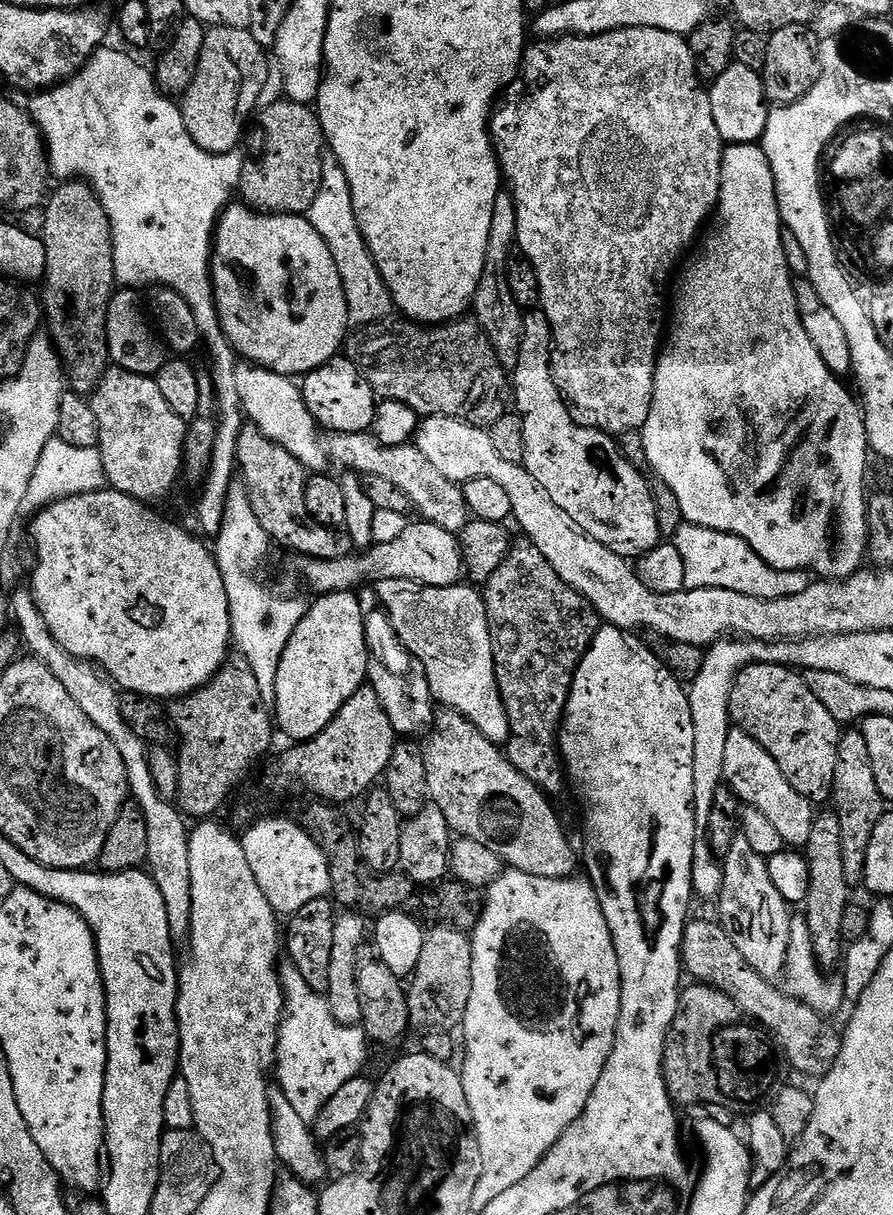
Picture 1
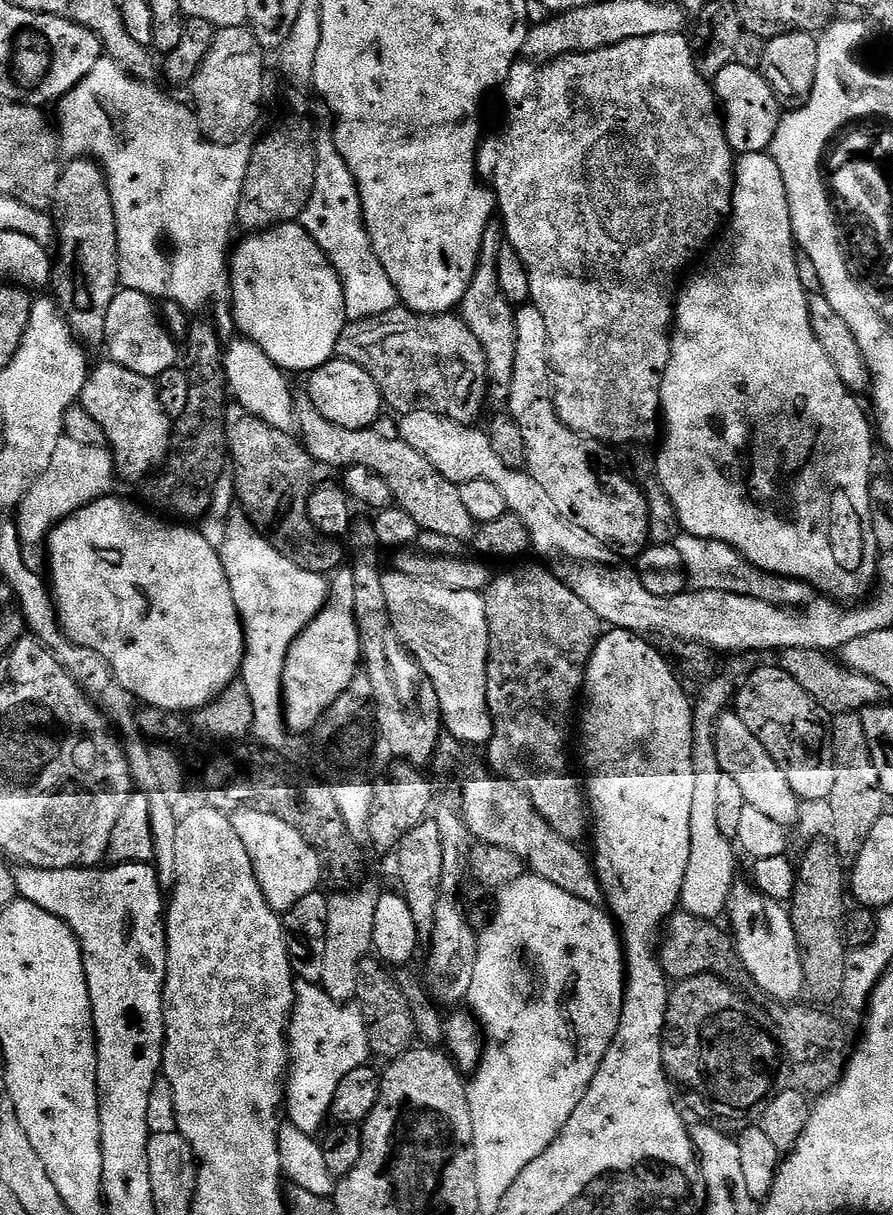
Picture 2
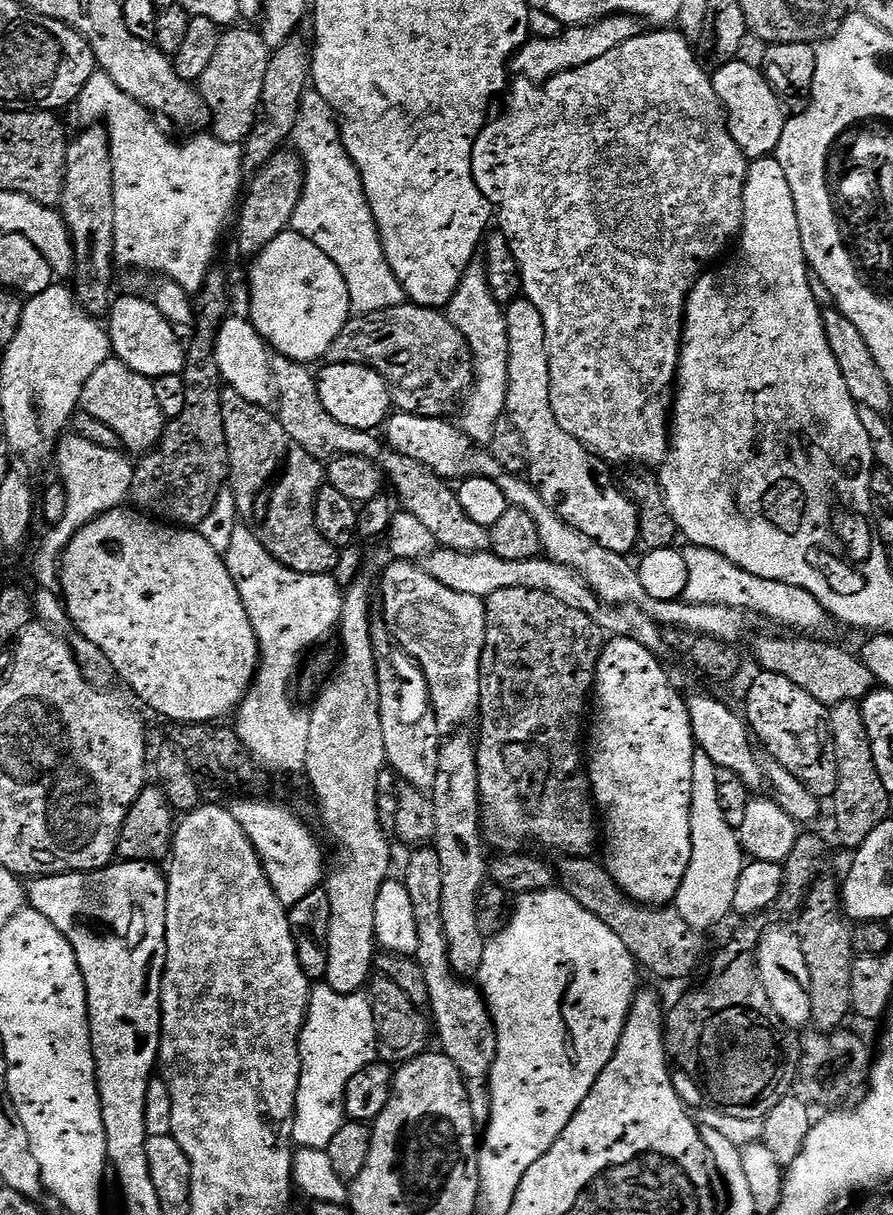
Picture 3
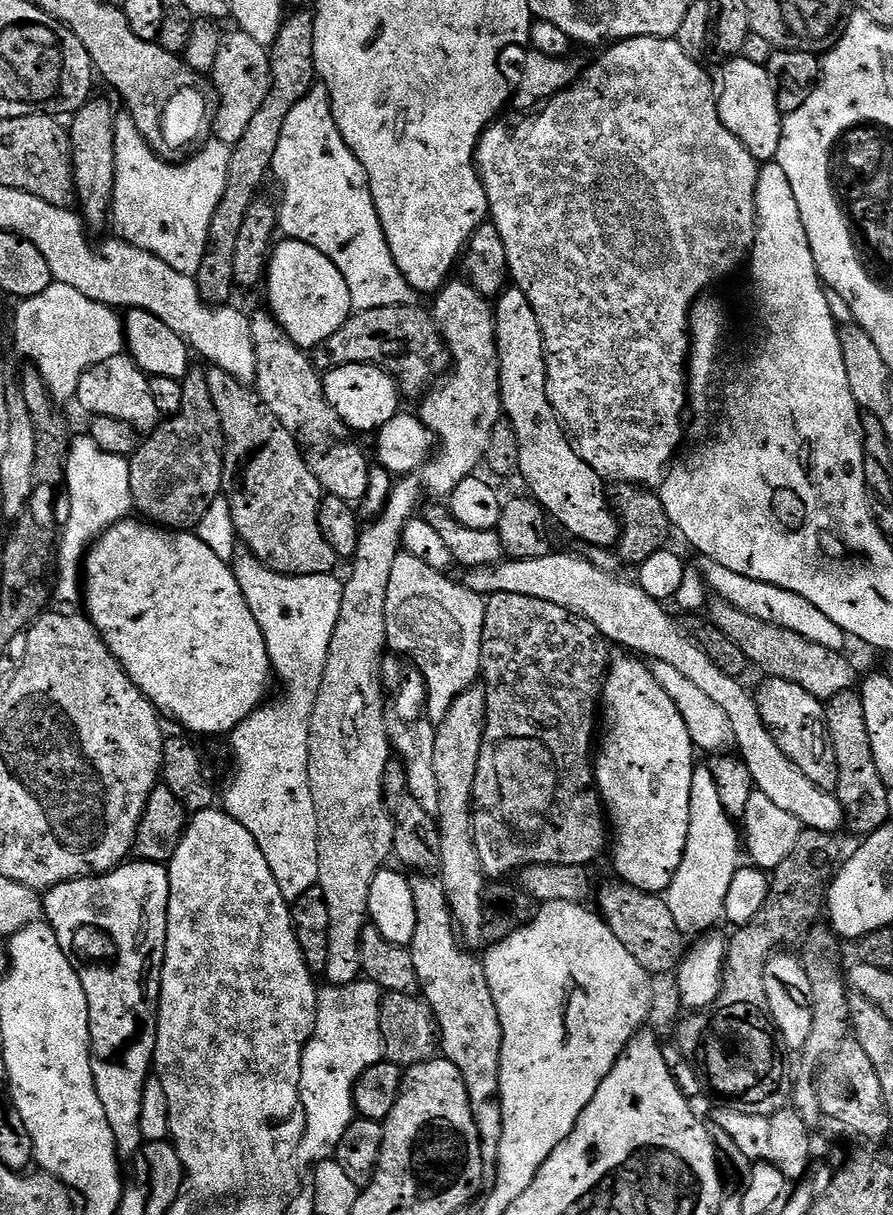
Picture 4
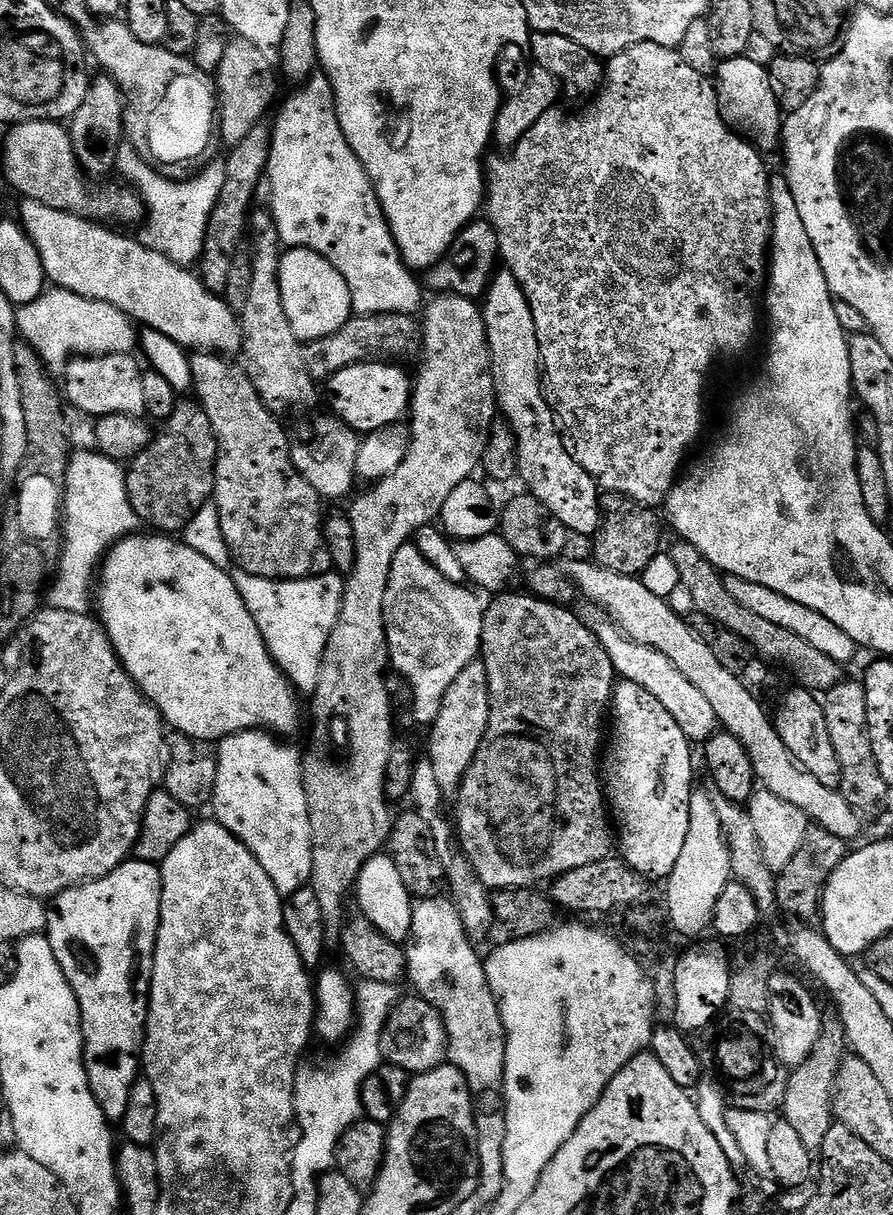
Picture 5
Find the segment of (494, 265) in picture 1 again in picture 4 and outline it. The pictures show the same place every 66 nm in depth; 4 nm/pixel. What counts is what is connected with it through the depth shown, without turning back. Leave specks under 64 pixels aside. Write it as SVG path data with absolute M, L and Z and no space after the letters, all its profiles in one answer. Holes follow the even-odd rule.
M456 279L435 293L433 300L436 301L430 307L430 315L448 346L450 371L443 377L444 384L437 383L419 401L421 404L418 409L420 421L438 441L434 455L419 469L418 477L430 495L441 498L451 496L458 482L473 475L477 471L476 467L485 463L484 455L490 446L490 434L502 418L496 313L489 297L483 296L463 279Z

